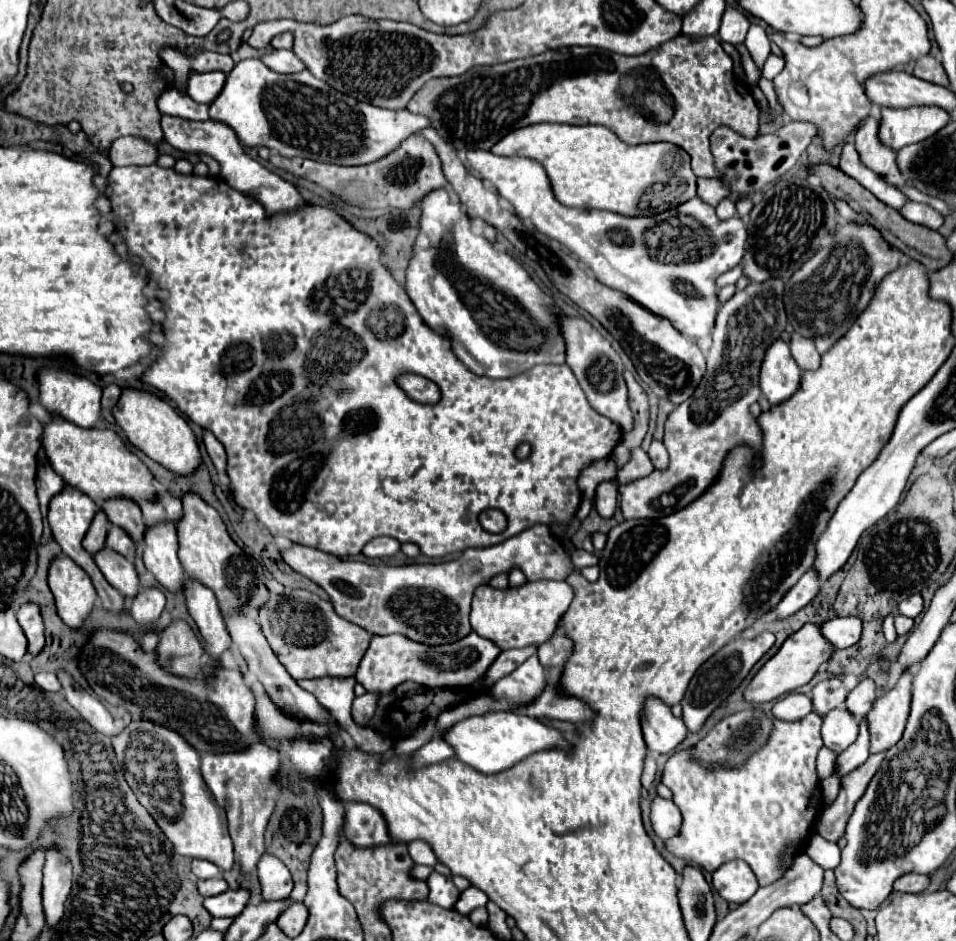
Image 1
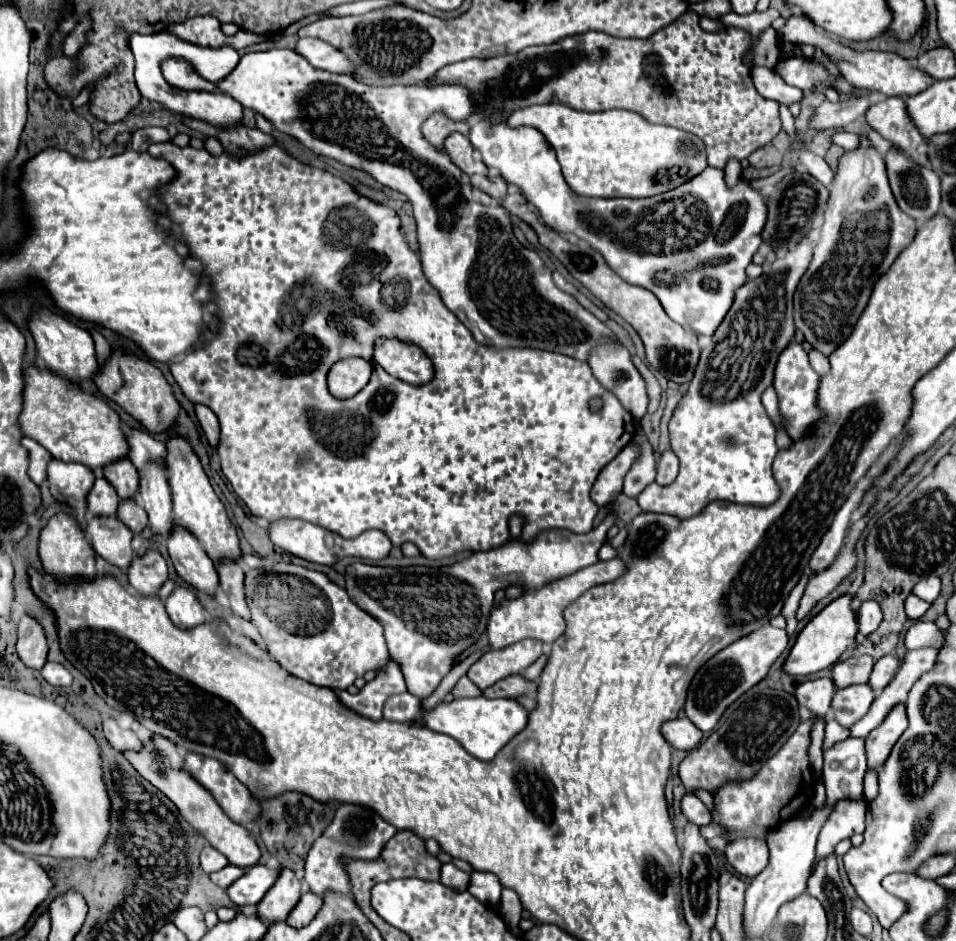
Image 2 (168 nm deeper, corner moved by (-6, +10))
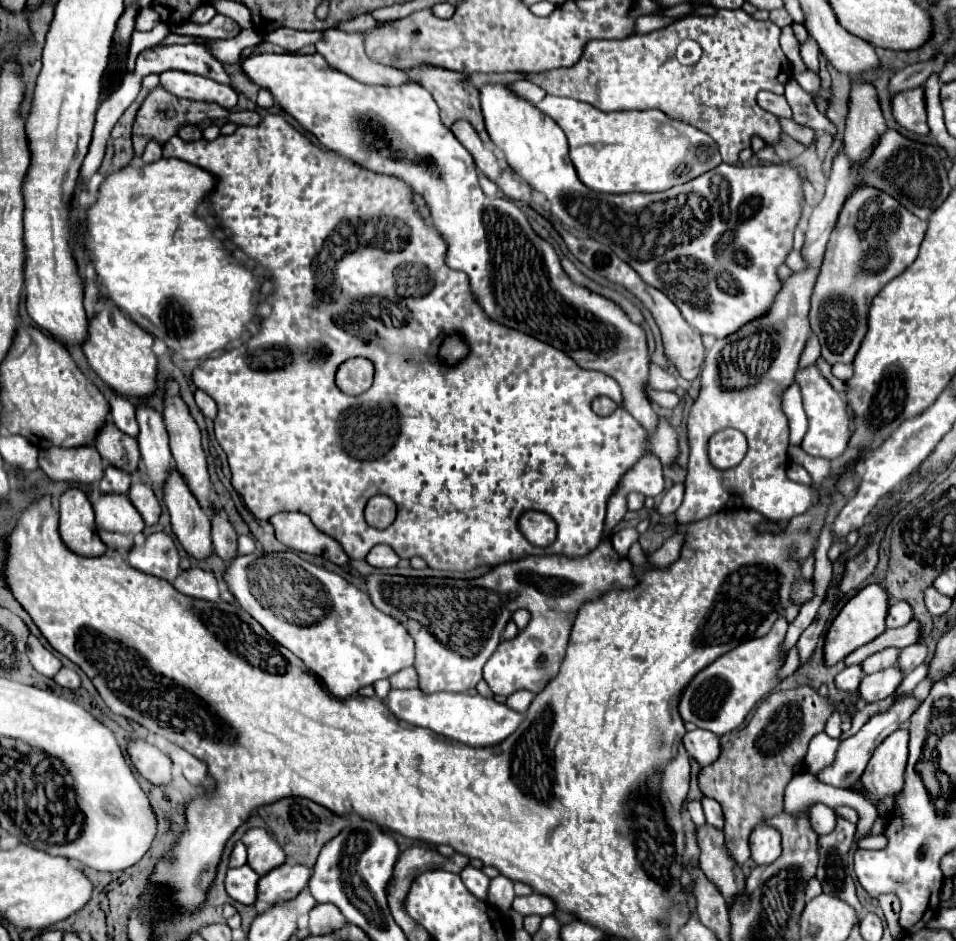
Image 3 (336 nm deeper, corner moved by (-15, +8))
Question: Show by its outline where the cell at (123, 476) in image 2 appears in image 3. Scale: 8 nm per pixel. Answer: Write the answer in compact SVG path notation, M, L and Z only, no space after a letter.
M108 422L100 430L96 438L96 450L114 468L120 468L128 474L134 474L138 470L140 462L138 442L134 438L128 438L126 434L120 434L120 430L116 430L112 422Z

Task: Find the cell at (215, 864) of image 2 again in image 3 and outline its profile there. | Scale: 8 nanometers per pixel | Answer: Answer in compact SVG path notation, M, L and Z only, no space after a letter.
M236 842L232 854L230 854L230 860L228 860L228 866L230 868L236 868L236 866L242 866L246 864L246 846L242 842Z

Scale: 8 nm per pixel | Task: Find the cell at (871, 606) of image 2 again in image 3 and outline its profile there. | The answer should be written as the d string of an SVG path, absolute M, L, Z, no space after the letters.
M892 602L888 608L888 616L886 616L886 628L896 628L896 626L904 626L912 620L912 610L906 602Z

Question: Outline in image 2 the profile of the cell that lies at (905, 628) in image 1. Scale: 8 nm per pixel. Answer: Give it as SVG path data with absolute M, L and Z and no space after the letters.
M911 594L909 598L907 598L907 602L905 602L905 610L907 610L907 616L911 618L911 620L917 620L917 618L921 618L927 610L929 610L929 602L925 602L925 600L919 600L915 594Z

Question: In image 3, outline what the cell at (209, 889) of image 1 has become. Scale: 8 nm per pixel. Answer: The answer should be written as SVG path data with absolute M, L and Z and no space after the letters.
M238 866L238 868L230 868L224 880L226 892L242 904L254 904L256 900L256 884L258 884L260 876L248 866Z

